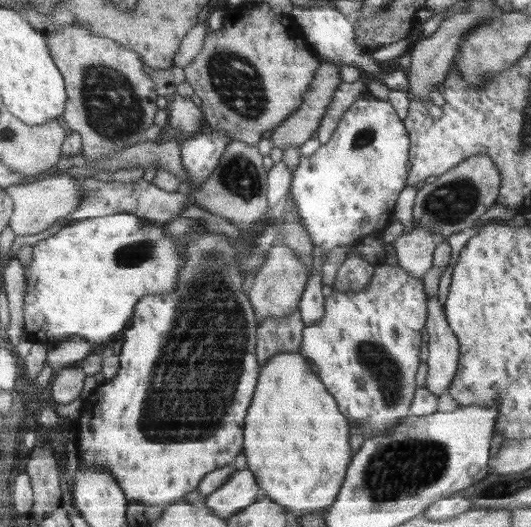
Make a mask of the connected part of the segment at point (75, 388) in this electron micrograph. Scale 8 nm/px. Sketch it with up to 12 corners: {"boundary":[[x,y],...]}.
{"boundary":[[71,366],[50,381],[53,400],[73,402],[83,392],[85,369]]}

